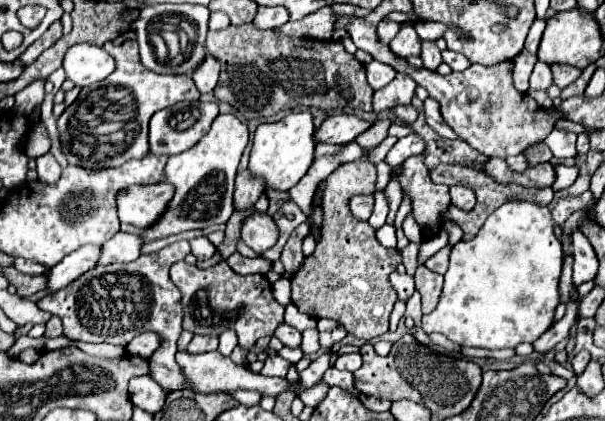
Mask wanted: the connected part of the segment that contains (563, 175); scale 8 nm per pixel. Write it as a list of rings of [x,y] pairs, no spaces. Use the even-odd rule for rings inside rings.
[[[556,165],[554,167],[554,171],[556,171],[556,183],[552,185],[552,189],[554,191],[562,191],[562,189],[568,189],[574,181],[576,181],[576,177],[578,177],[578,169],[572,165],[572,167],[568,167],[568,165]]]

